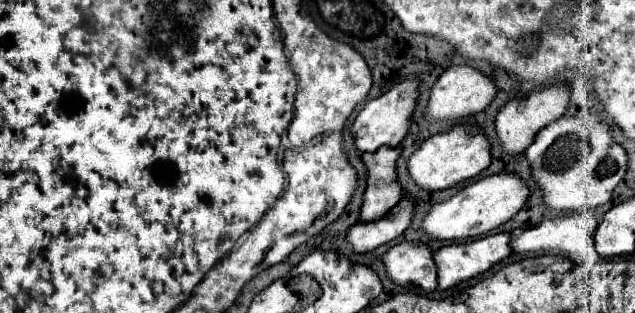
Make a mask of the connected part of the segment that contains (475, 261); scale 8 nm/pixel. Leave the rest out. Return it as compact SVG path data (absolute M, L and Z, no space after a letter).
M497 233L469 243L453 243L435 253L439 267L439 289L477 277L513 253L511 233Z

